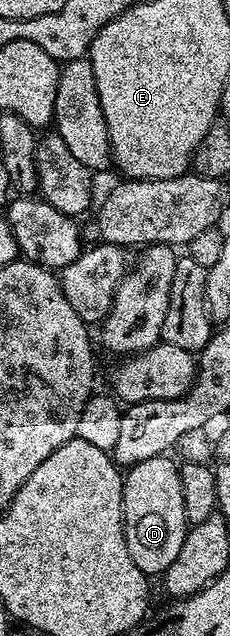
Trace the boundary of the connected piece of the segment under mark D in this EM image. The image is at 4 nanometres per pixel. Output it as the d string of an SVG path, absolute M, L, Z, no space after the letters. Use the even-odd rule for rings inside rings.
M169 455L144 458L125 469L122 481L122 525L126 527L128 554L150 578L166 573L176 562L188 531L182 469L170 459Z

